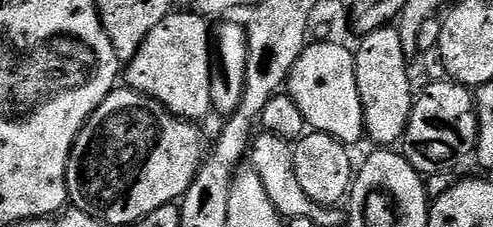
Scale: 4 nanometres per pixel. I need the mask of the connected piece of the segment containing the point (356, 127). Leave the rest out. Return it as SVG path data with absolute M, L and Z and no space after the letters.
M315 42L305 47L292 68L289 95L297 102L308 129L323 132L343 145L359 144L364 139L367 123L357 86L355 52L350 47L326 42Z

